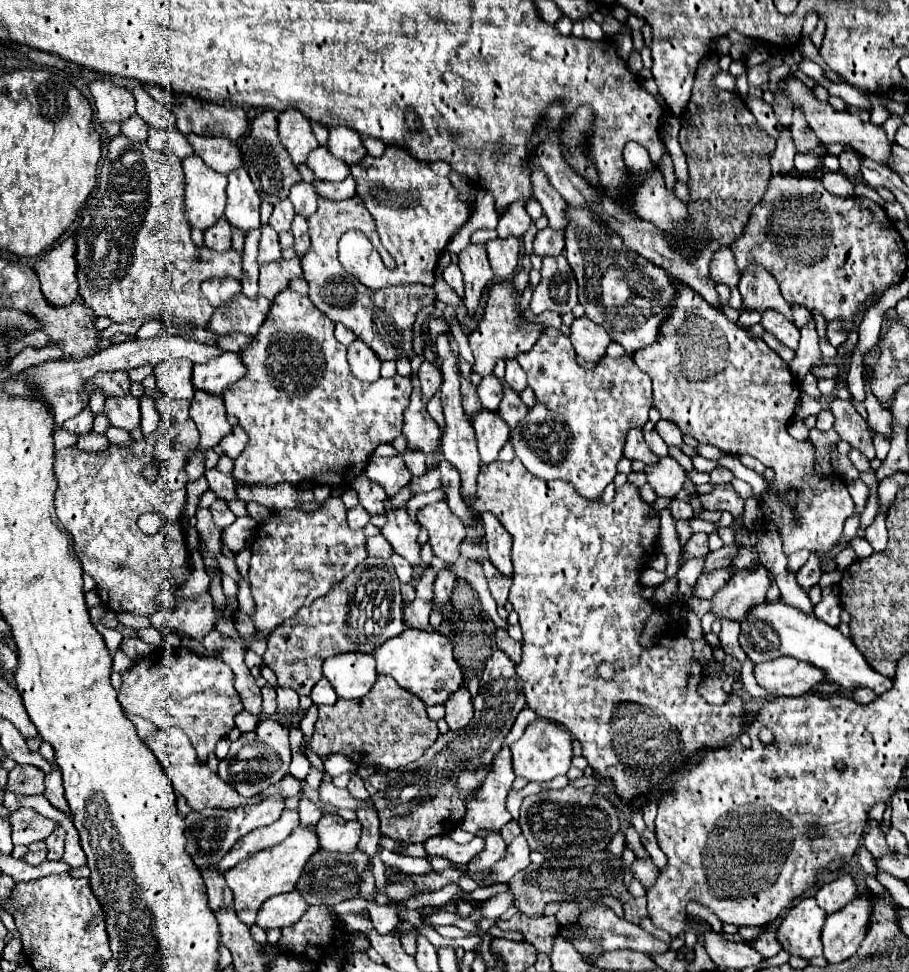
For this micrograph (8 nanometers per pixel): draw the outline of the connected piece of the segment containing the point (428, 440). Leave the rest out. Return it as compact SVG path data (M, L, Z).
M415 387L409 399L409 407L405 409L405 423L403 423L403 437L407 441L409 451L421 451L421 453L433 453L439 449L441 429L433 421L433 417L427 413L423 401L421 401L421 389Z

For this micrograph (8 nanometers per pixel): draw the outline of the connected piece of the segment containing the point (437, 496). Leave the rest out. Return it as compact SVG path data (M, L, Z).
M433 490L427 493L418 493L406 502L407 513L416 521L417 511L427 504L434 503L436 501L445 499L446 495L442 490Z

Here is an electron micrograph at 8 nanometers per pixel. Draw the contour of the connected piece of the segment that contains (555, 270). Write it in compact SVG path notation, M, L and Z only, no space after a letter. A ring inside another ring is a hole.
M565 255L545 257L541 269L541 283L535 287L531 311L541 315L545 311L571 313L577 301L577 281Z

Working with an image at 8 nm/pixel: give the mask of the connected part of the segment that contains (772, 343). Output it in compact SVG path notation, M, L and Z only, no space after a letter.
M767 331L765 333L761 333L761 339L783 359L783 361L791 361L793 357L795 357L795 351L793 349L789 349L789 347L785 347L781 341L777 341L773 335L769 335Z

